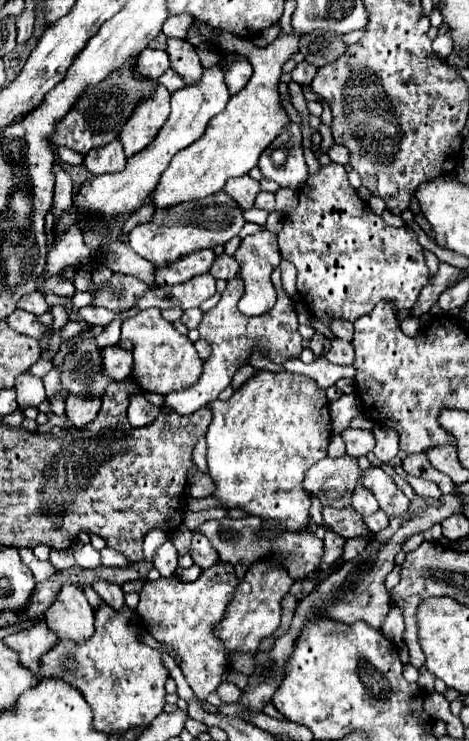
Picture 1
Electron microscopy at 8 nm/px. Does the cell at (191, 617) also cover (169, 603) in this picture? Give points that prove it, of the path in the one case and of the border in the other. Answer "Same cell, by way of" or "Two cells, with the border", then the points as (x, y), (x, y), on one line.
Same cell, by way of (181, 605)

